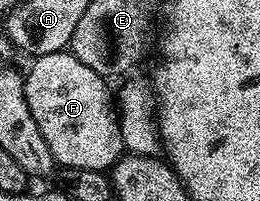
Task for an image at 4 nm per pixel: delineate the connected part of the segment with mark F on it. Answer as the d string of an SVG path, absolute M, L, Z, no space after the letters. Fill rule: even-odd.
M68 50L35 57L31 63L32 69L24 76L26 106L30 106L30 114L34 114L34 122L38 122L38 130L42 130L42 138L46 138L46 146L50 146L50 154L57 165L99 172L111 169L126 149L122 142L118 108L113 93L112 96L108 93L109 81L90 70L86 62L78 62Z

